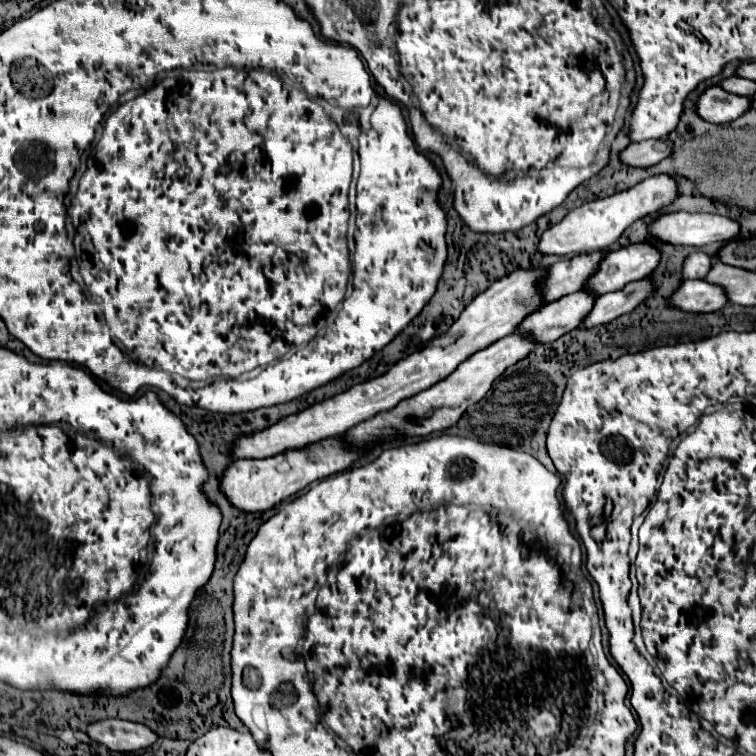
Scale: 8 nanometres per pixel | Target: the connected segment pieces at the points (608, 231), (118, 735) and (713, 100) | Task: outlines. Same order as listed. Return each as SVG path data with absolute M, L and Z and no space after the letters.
M660 174L660 176L646 178L644 182L636 184L626 192L618 192L610 198L588 202L568 212L558 224L550 226L538 242L538 252L544 256L568 256L568 254L592 252L598 248L602 250L610 248L632 222L636 222L646 214L658 212L662 206L670 204L676 198L676 194L678 194L678 182L668 174Z
M100 720L86 726L86 734L92 742L104 744L106 748L114 752L136 752L152 746L156 742L156 734L150 732L150 728L136 724L136 722L124 722L124 720Z
M720 86L706 88L696 100L696 114L712 124L724 124L736 120L750 108L750 100L738 94L730 94Z

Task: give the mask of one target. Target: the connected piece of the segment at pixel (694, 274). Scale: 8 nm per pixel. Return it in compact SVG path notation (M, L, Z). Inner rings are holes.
M694 252L682 264L682 280L702 278L706 270L710 270L710 256L704 252Z

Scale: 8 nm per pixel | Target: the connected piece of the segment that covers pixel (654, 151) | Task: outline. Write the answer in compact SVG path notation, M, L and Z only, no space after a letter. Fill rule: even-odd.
M658 138L658 140L646 140L646 142L638 142L638 144L628 144L622 152L620 152L620 162L626 166L654 166L656 162L660 162L662 158L672 154L672 146L666 138Z

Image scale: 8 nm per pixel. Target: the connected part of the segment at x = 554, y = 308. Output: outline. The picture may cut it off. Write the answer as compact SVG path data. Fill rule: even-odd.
M580 290L570 296L564 296L562 300L556 300L554 304L542 306L538 312L532 312L526 316L518 328L516 334L532 334L536 344L548 344L558 340L562 334L572 332L580 326L582 316L590 312L590 306L594 304L594 296Z

